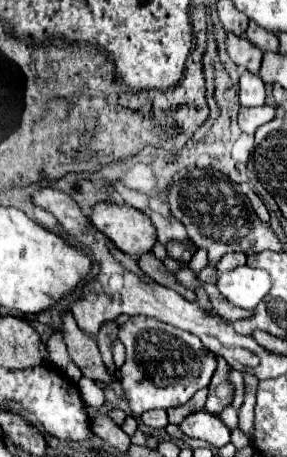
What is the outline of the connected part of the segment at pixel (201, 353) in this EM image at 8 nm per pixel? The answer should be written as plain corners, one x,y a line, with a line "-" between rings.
132,316
118,332
126,346
126,362
120,368
120,384
136,416
156,408
176,408
186,404
200,388
210,384
216,370
216,356
204,348
198,336
170,326
150,316

